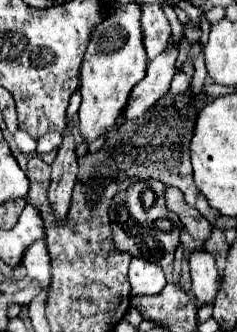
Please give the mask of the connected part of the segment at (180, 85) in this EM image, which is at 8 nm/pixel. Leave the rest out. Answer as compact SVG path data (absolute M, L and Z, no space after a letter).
M177 72L170 84L169 92L171 94L177 94L180 92L185 92L191 83L192 78L187 76L183 72Z

